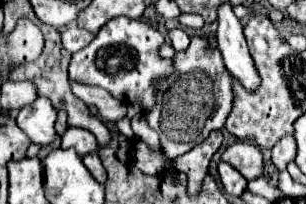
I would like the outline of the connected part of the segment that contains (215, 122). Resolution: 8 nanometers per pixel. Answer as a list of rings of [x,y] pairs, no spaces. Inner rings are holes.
[[[191,37],[189,49],[175,55],[175,73],[159,87],[157,105],[145,117],[149,127],[159,133],[163,153],[171,161],[205,141],[213,129],[221,129],[231,103],[231,75],[225,71],[221,53],[209,47],[205,39]]]

